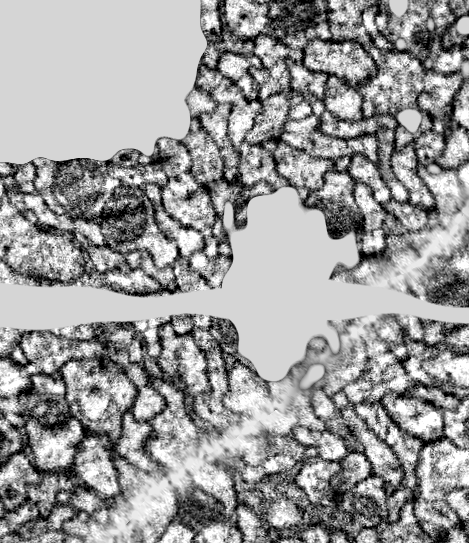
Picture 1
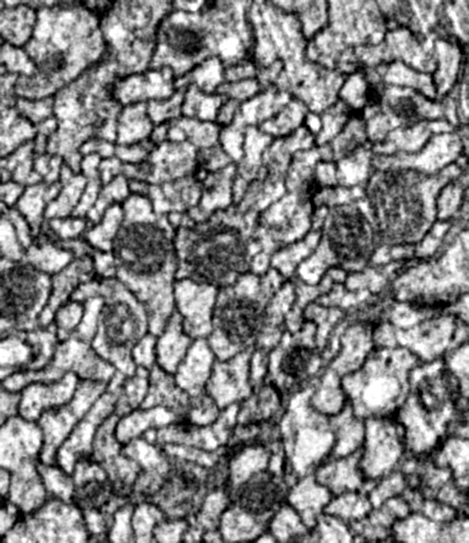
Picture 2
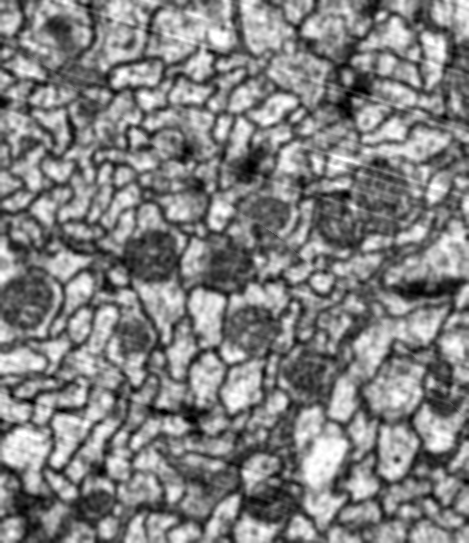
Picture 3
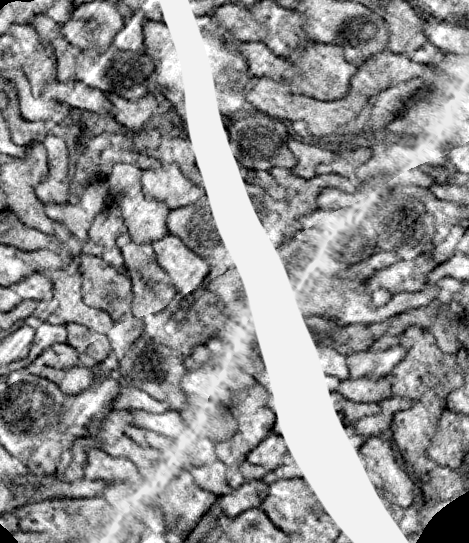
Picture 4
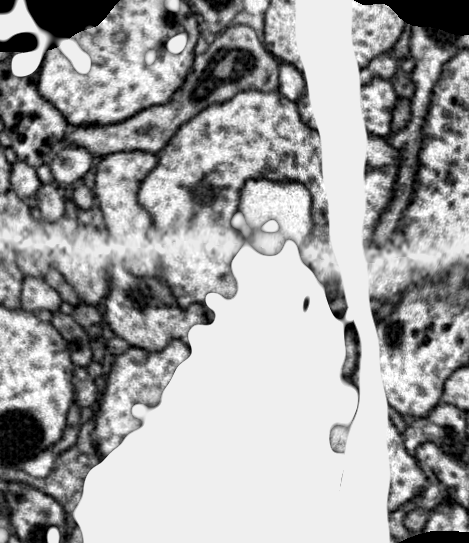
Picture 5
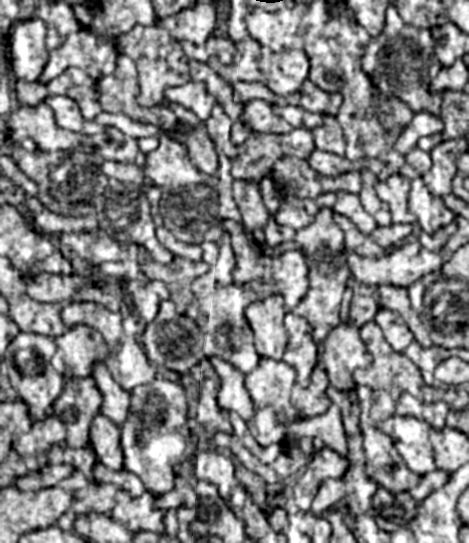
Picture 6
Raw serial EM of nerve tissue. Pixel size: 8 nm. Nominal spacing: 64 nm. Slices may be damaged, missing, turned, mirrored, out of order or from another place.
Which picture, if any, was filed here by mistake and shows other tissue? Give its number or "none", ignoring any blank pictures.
5

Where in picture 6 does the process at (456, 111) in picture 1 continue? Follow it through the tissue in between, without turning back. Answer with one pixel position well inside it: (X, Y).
(462, 114)

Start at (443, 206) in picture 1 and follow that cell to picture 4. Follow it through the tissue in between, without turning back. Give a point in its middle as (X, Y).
(101, 466)

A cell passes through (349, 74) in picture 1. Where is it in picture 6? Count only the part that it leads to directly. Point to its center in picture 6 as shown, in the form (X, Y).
(312, 99)

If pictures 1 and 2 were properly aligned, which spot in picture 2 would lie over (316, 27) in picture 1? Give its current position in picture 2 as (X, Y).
(159, 57)

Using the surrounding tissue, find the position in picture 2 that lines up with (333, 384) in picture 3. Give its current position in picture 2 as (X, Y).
(322, 374)

